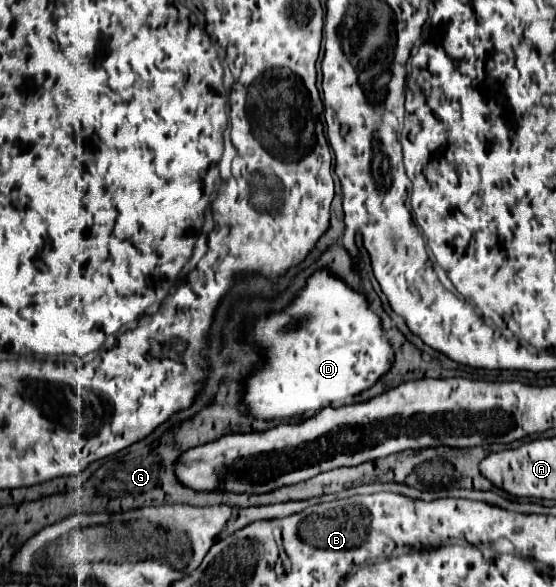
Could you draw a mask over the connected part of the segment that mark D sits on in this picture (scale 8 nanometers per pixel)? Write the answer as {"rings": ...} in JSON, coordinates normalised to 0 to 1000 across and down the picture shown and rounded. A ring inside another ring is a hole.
{"rings":[[[590,458],[565,465],[554,475],[550,492],[540,496],[532,513],[507,533],[486,537],[482,543],[460,543],[453,550],[450,581],[464,584],[478,605],[478,618],[460,632],[439,659],[435,693],[439,704],[457,714],[504,714],[540,704],[572,704],[590,690],[608,690],[622,676],[644,673],[669,659],[698,629],[705,612],[705,591],[683,557],[683,540],[669,533],[658,509],[619,486]]]}

